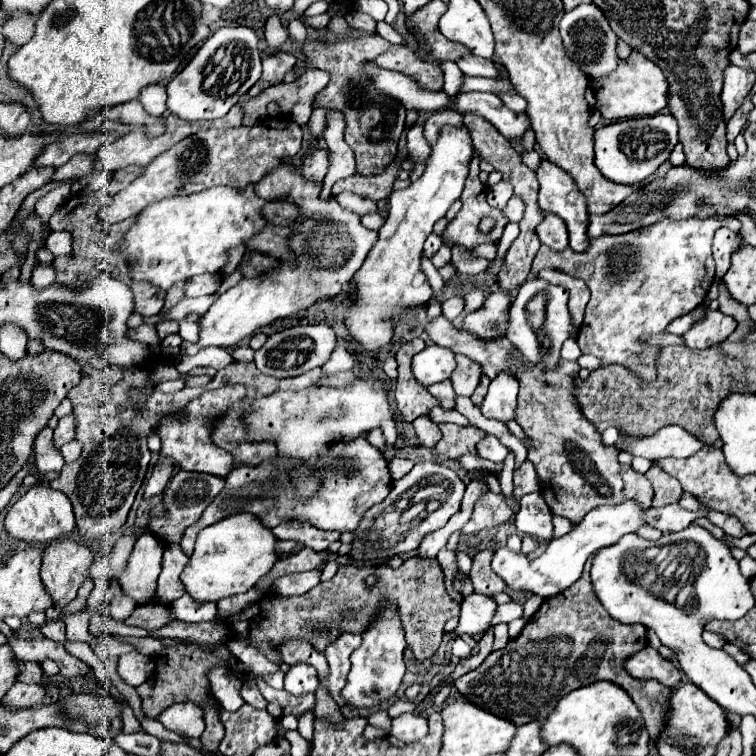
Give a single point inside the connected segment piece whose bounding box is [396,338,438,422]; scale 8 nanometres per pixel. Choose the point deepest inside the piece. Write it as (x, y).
(413, 401)

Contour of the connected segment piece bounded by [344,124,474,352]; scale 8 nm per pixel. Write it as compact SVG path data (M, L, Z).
M464 124L444 126L430 150L424 174L408 188L392 192L388 218L380 228L378 240L368 252L362 268L348 282L352 306L344 316L344 326L364 352L378 352L388 346L398 322L406 318L406 310L426 304L432 298L432 288L420 268L422 246L430 236L434 222L444 218L452 202L460 198L472 156L474 148L468 128Z

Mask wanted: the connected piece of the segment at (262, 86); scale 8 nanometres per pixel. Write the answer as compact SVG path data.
M278 52L274 56L268 56L262 60L262 66L264 66L264 72L260 76L260 80L248 90L248 96L256 96L260 94L262 90L266 90L268 86L274 86L274 84L280 84L282 78L286 76L286 72L290 72L296 64L296 58L292 54L286 54L286 52Z

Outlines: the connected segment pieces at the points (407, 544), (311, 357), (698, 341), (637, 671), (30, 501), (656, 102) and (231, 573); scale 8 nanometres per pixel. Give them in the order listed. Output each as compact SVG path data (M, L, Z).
M418 462L404 478L396 480L392 492L376 506L364 512L358 528L352 532L352 550L348 556L358 562L378 562L398 554L410 554L420 546L420 540L442 528L452 514L460 510L464 482L454 470L436 462Z
M300 324L300 326L294 326L294 328L268 336L266 344L254 352L254 362L260 368L260 372L264 372L268 376L294 378L294 376L300 376L308 370L322 366L330 358L334 346L336 346L336 334L330 326L326 326L326 324L302 326Z
M716 281L711 285L706 295L704 304L701 304L701 306L707 307L704 318L700 322L696 322L688 332L682 334L684 344L688 348L710 348L714 344L724 342L736 330L736 320L732 316L726 316L720 310L714 312L714 310L708 308L710 302L718 298Z
M652 646L636 652L624 662L626 672L640 680L658 680L668 688L676 688L680 682L680 670L666 658L662 658Z
M34 484L8 512L6 516L6 530L10 536L32 542L32 544L46 544L56 538L62 538L74 530L74 512L68 496L64 492L52 490L50 484Z
M632 50L628 60L618 60L618 66L612 74L600 76L596 80L588 82L590 92L590 106L592 106L592 94L594 94L594 108L606 118L608 122L626 120L626 118L642 118L642 116L654 116L666 108L666 78L662 70L644 58L638 50Z
M228 516L212 526L202 528L194 544L194 554L180 574L180 582L198 604L218 602L222 598L242 594L256 586L256 582L276 564L276 554L272 552L274 544L276 538L272 538L272 532L264 528L256 516Z

